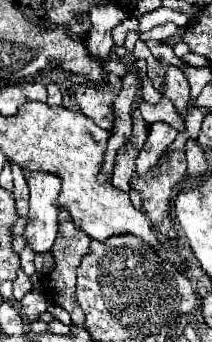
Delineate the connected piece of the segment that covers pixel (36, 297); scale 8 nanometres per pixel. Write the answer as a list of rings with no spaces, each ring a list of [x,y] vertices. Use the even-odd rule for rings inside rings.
[[[32,289],[32,291],[30,291],[30,293],[20,301],[20,305],[22,305],[22,309],[24,309],[24,313],[26,313],[28,321],[36,321],[36,319],[38,319],[38,315],[46,311],[48,301],[46,301],[46,297],[44,297],[44,293],[42,293],[42,291]]]

